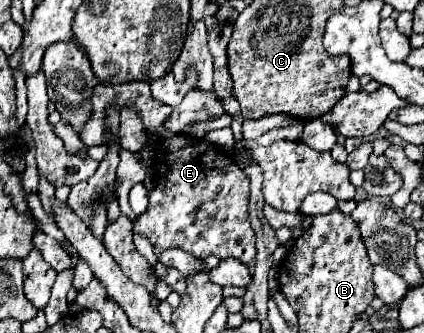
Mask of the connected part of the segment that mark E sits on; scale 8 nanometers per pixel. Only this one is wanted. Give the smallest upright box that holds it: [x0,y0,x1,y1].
[79,83,257,263]

